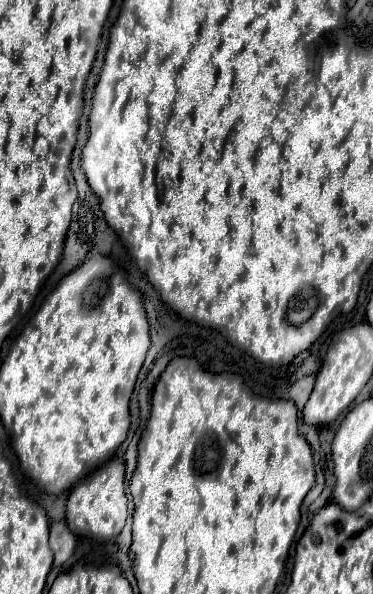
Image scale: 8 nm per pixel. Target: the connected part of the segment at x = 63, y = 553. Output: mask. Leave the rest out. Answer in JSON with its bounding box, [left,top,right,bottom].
[49,522,77,568]

